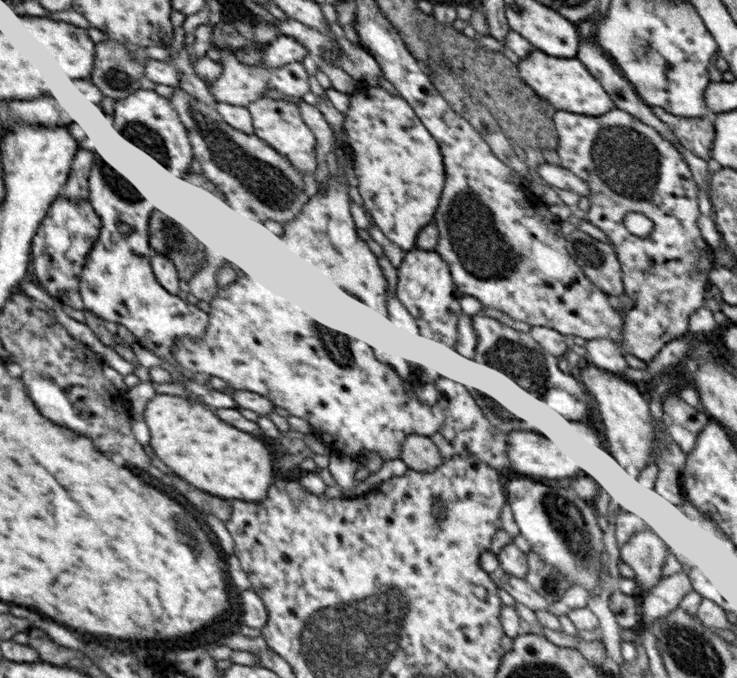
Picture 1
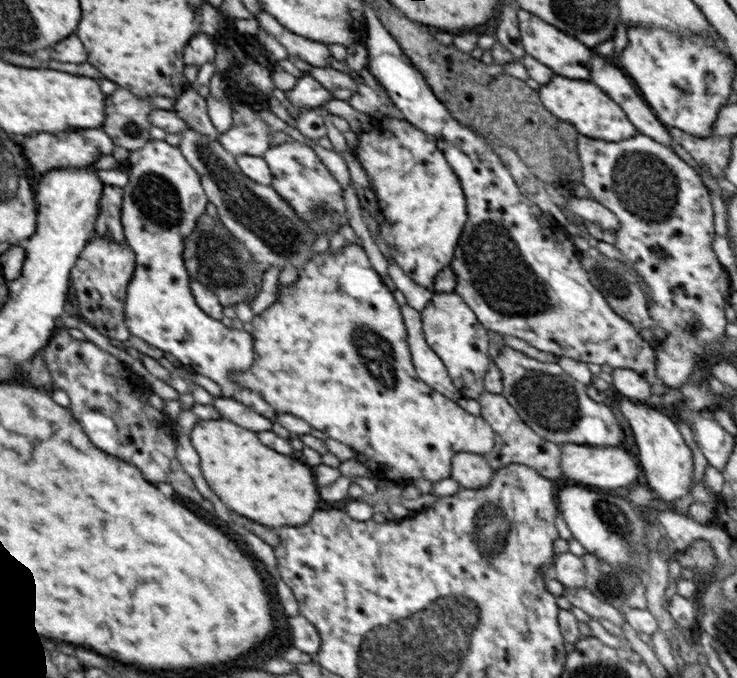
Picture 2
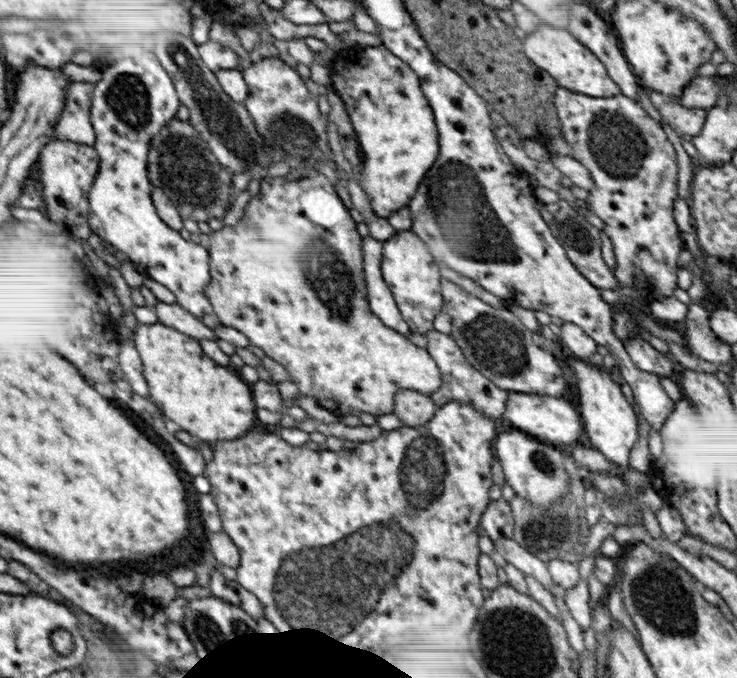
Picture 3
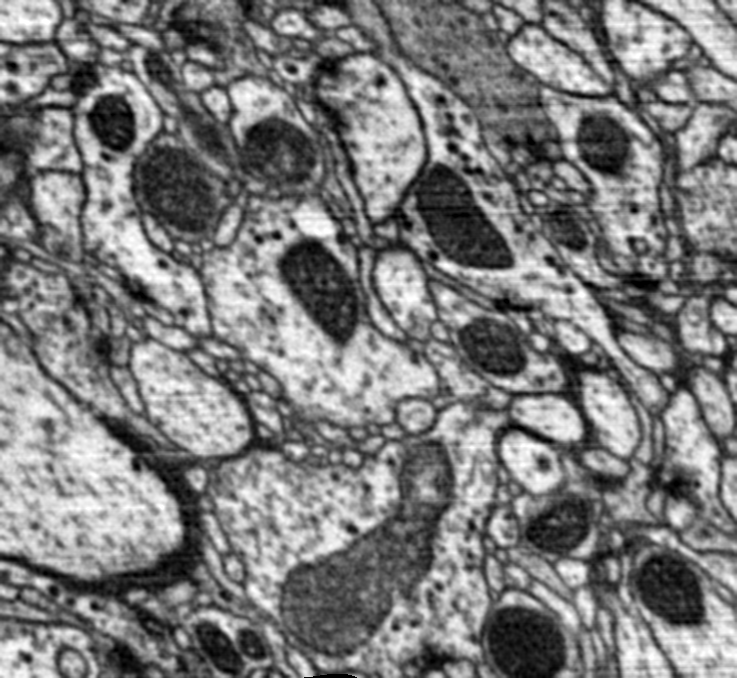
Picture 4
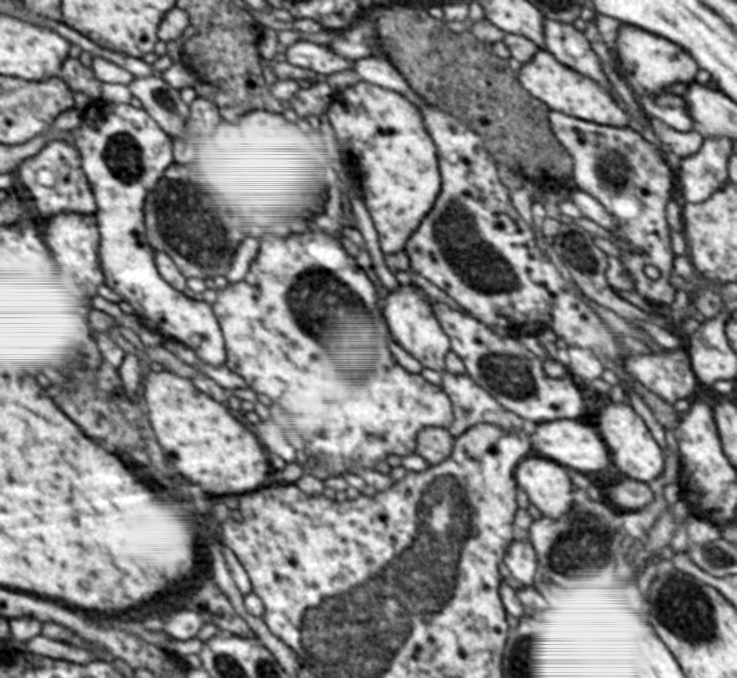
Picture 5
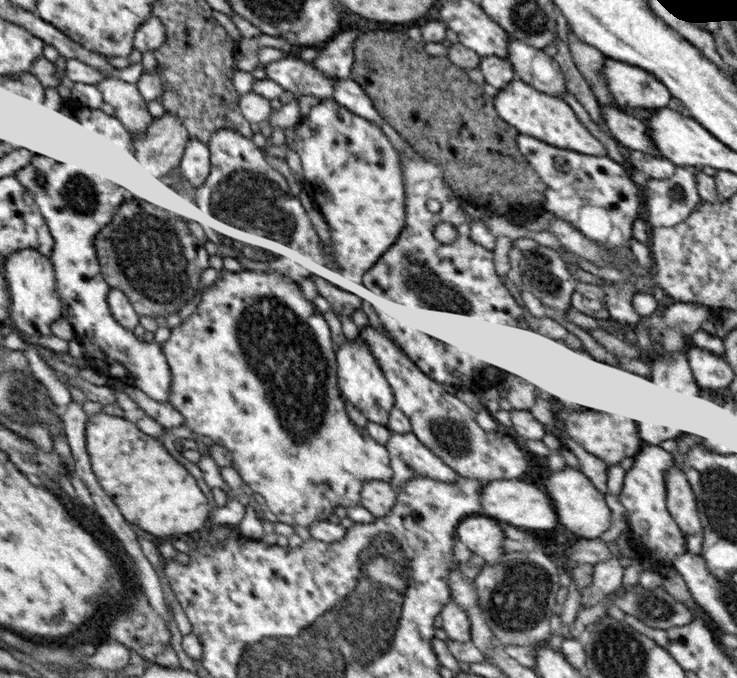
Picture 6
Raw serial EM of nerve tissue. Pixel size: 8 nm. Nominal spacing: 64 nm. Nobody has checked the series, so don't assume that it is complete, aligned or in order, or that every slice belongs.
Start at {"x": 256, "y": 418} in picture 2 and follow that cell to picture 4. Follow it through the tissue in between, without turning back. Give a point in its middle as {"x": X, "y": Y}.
{"x": 174, "y": 337}

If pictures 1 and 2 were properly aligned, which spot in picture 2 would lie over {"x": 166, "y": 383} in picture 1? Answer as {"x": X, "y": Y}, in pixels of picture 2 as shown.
{"x": 214, "y": 409}

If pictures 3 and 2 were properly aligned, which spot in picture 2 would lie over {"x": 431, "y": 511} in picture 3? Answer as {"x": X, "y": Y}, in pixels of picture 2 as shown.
{"x": 502, "y": 572}

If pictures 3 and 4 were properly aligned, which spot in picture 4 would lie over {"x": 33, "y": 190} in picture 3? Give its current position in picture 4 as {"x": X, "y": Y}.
{"x": 23, "y": 216}

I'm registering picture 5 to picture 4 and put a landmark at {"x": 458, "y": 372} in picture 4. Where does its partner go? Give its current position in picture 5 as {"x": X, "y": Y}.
{"x": 474, "y": 401}

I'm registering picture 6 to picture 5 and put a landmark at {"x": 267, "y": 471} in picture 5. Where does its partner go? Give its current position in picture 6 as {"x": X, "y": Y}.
{"x": 211, "y": 512}

